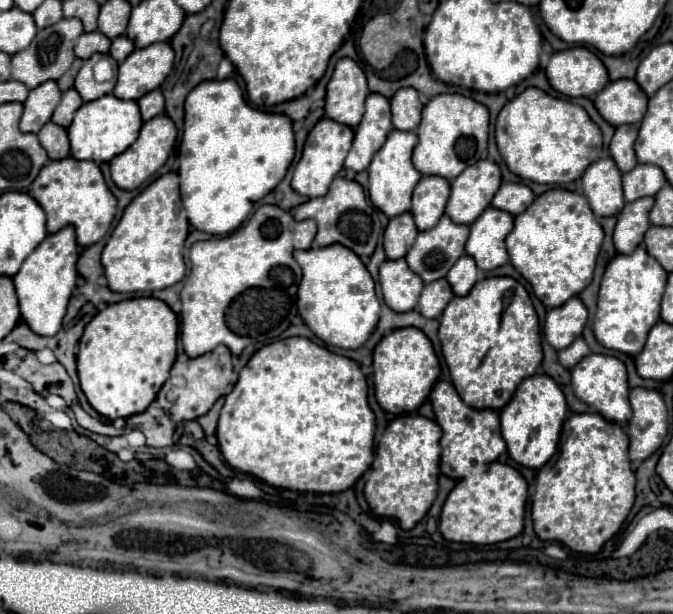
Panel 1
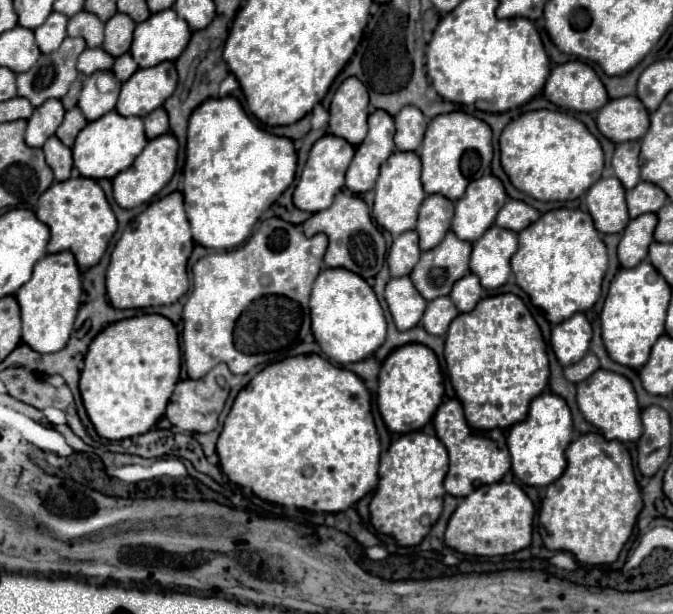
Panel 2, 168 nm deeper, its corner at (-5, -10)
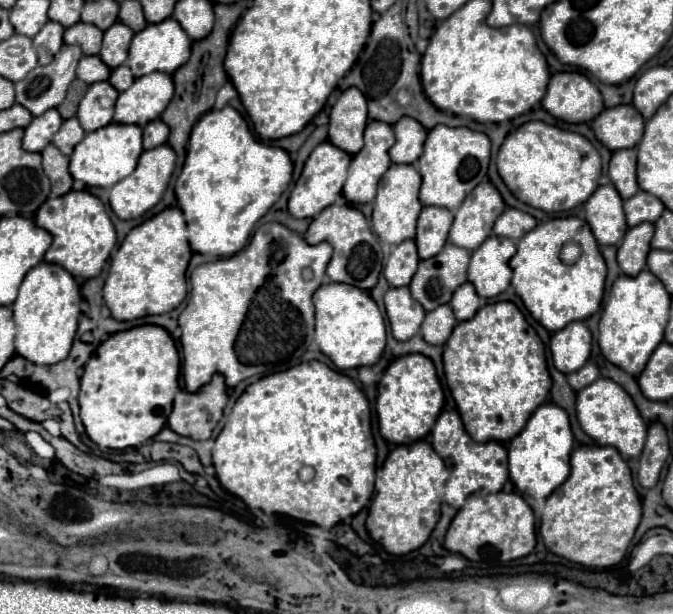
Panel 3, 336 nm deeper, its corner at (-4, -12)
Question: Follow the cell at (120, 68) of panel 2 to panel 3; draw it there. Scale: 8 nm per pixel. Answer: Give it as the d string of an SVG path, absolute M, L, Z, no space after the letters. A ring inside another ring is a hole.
M119 66L119 68L113 68L111 70L111 76L109 76L109 82L113 84L113 88L117 88L119 92L125 92L133 82L135 82L135 76L131 72L129 66Z

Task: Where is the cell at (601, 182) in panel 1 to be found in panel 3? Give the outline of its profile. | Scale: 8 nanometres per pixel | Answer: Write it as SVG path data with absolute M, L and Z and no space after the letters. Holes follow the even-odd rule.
M613 184L599 186L585 202L585 218L599 244L619 244L627 232L623 200Z

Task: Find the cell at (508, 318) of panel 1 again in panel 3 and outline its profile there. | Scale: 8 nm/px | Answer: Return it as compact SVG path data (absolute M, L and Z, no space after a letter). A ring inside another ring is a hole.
M513 302L487 304L479 308L479 312L471 320L459 322L451 338L443 346L443 362L447 386L473 440L509 442L523 430L523 424L529 420L531 412L535 412L535 408L539 408L539 404L547 402L549 398L551 376L546 364L544 344Z

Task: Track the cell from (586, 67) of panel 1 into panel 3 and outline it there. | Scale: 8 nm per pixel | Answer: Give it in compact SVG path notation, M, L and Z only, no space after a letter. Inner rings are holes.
M557 72L551 76L543 108L565 122L589 122L605 106L601 92L581 72Z

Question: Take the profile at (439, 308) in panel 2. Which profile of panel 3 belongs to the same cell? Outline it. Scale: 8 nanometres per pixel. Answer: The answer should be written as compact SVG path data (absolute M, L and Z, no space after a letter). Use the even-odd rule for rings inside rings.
M443 304L431 312L427 312L423 324L421 324L421 336L435 346L443 346L447 342L447 336L451 336L451 330L455 328L457 318L453 310Z

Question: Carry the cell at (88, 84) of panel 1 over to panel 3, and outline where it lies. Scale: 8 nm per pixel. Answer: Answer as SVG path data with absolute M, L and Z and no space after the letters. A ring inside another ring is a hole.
M95 82L89 86L77 110L77 118L85 132L103 128L103 124L109 124L113 120L113 108L117 96L119 92L109 82Z

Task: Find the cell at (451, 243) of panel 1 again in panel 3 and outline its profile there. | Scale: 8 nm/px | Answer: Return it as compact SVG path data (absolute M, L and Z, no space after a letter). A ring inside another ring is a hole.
M447 242L437 256L419 262L419 268L409 284L411 296L415 296L427 312L439 304L447 304L455 288L467 282L469 258L469 250Z

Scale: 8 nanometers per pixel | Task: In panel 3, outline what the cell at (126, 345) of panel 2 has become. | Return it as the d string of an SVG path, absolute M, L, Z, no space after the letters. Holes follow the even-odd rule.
M153 324L111 334L81 376L81 420L87 436L101 448L123 450L151 440L167 422L175 392L180 390L181 363L171 334Z

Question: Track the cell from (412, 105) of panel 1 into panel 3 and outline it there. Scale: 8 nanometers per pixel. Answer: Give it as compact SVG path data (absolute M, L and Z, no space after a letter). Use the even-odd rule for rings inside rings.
M403 116L397 124L393 124L393 132L395 132L395 146L389 150L389 156L395 164L413 164L421 152L423 152L423 140L427 138L427 130L415 120L415 118L409 118L409 116Z

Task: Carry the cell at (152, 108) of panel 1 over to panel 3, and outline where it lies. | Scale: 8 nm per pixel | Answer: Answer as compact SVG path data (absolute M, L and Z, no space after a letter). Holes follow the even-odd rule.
M153 120L143 128L143 148L149 150L159 144L165 144L167 136L169 136L167 124L163 124L163 120Z

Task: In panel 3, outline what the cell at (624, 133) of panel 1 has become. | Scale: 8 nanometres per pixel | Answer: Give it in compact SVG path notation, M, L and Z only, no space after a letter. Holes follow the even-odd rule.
M615 150L609 162L609 178L623 200L631 198L637 190L637 150Z

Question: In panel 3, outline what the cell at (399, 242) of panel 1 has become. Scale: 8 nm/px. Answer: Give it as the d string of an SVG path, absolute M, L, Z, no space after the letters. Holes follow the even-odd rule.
M413 240L397 244L385 264L385 278L391 286L407 286L419 264L417 246Z

